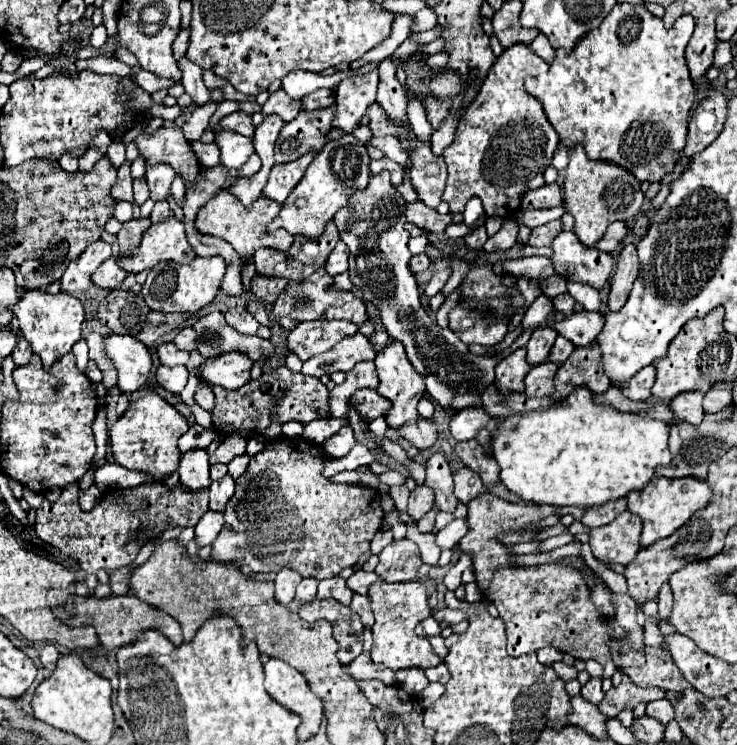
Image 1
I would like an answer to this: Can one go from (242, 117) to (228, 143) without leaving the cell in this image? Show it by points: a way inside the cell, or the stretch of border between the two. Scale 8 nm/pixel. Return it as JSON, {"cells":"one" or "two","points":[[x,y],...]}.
{"cells":"two","points":[[220,122],[221,125],[224,128],[227,128],[228,130],[237,132],[238,134],[242,134],[242,136],[246,136],[246,138],[253,138]]}

